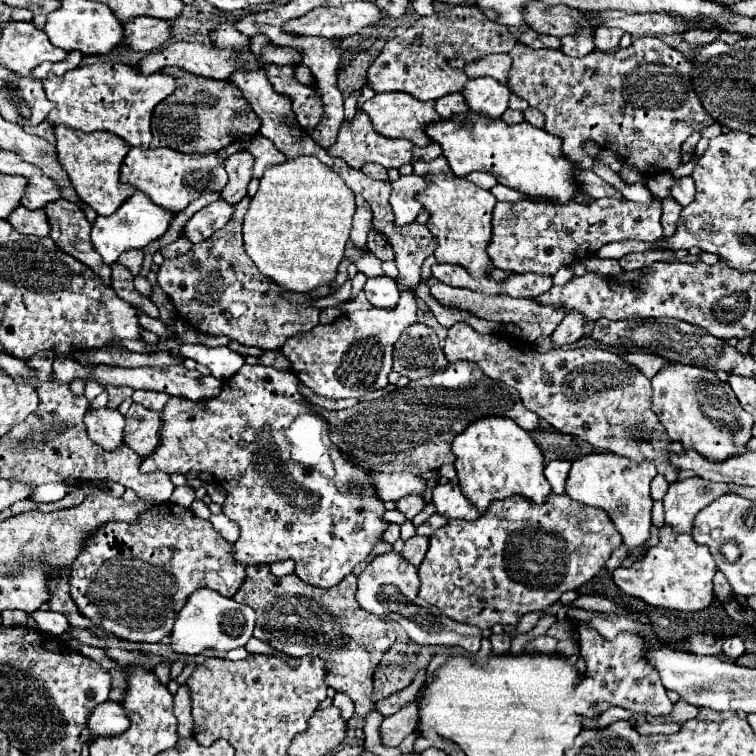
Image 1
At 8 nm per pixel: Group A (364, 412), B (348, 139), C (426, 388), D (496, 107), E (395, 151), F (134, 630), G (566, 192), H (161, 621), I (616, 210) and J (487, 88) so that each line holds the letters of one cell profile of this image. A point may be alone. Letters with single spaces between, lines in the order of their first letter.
A C
B E
D J
F H
G
I

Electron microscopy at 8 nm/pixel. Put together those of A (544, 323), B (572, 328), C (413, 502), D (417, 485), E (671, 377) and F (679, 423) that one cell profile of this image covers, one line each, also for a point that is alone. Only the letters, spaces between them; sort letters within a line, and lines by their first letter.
A
B
C
D
E F

